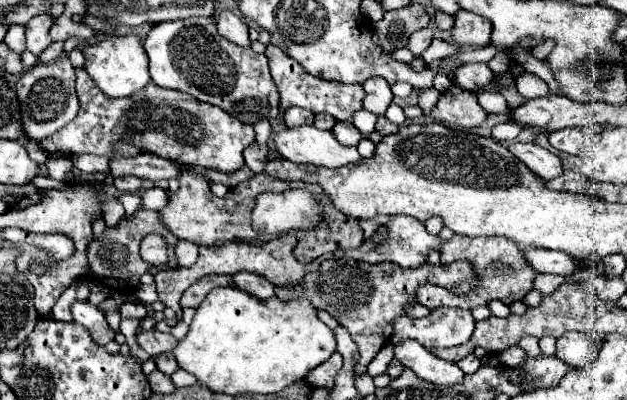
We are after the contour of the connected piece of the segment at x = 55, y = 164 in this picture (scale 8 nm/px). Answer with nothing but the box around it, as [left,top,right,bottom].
[46,155,74,183]

